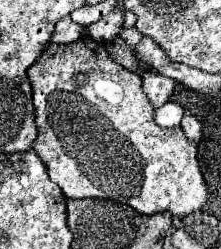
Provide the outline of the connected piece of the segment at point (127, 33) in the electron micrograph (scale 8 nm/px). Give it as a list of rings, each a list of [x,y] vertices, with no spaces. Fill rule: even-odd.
[[[123,27],[120,32],[120,38],[122,38],[130,48],[134,48],[140,42],[142,34],[135,27]]]

